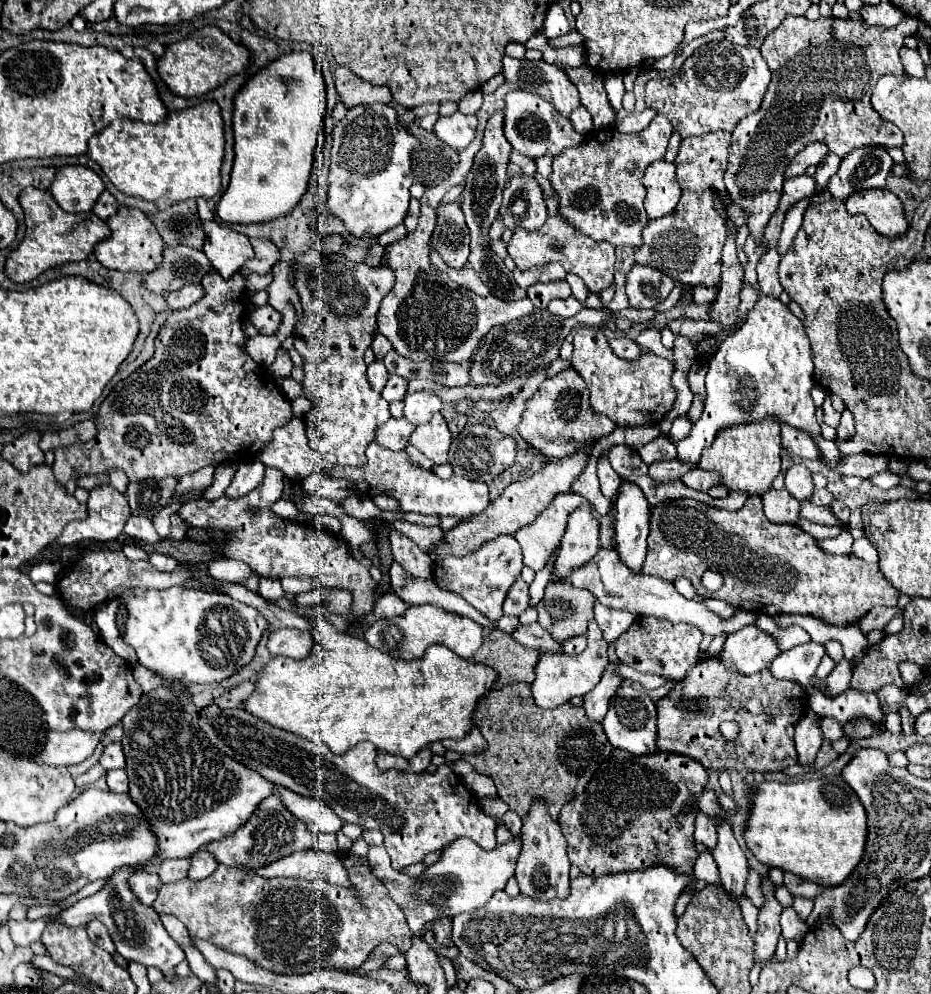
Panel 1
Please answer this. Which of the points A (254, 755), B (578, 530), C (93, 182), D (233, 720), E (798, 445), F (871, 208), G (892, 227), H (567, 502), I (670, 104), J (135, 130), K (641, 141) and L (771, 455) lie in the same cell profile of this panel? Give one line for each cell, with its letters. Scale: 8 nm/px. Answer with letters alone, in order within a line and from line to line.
A D
B
C
E
F G
H
I
J
K
L

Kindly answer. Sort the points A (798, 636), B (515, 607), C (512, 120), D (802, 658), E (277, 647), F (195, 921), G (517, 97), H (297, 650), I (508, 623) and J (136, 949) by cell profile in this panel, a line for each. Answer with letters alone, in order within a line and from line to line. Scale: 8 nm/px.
A
B
C G
D
E H
F
I
J

